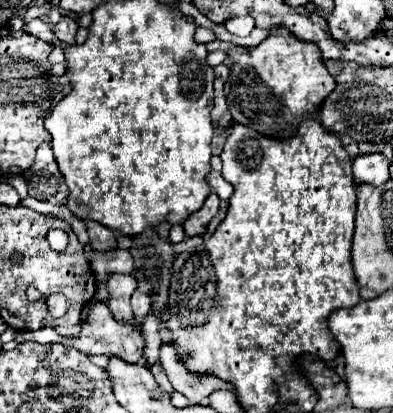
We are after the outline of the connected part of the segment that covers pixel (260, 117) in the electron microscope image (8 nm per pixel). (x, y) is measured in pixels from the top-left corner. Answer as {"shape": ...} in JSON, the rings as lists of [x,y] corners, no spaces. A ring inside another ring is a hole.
{"shape":[[[286,27],[274,29],[268,39],[250,51],[222,41],[212,41],[206,49],[226,49],[234,61],[230,69],[232,85],[226,93],[232,119],[270,139],[286,141],[294,137],[302,119],[316,117],[316,109],[320,109],[322,101],[326,101],[336,85],[322,63],[318,45],[294,37]]]}

